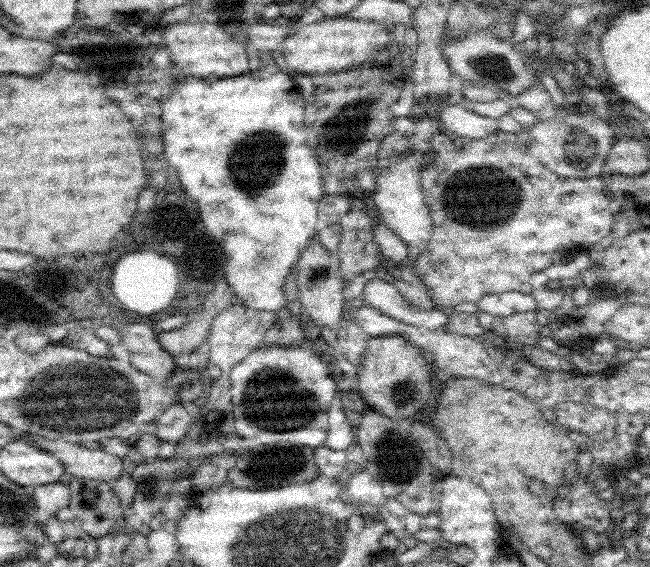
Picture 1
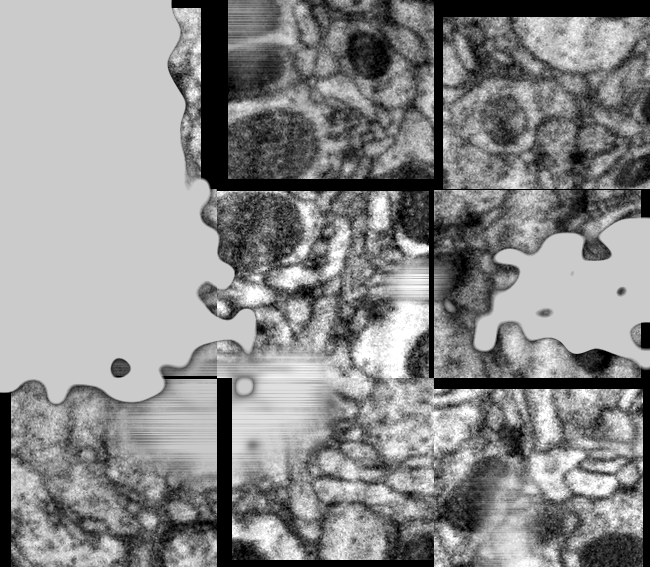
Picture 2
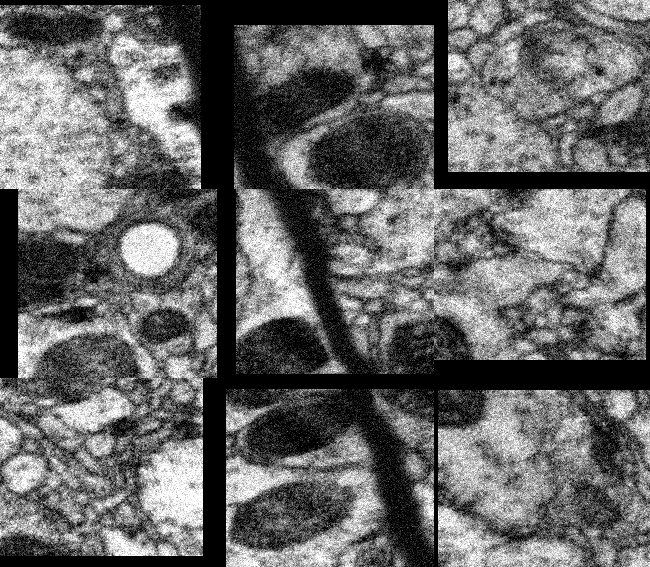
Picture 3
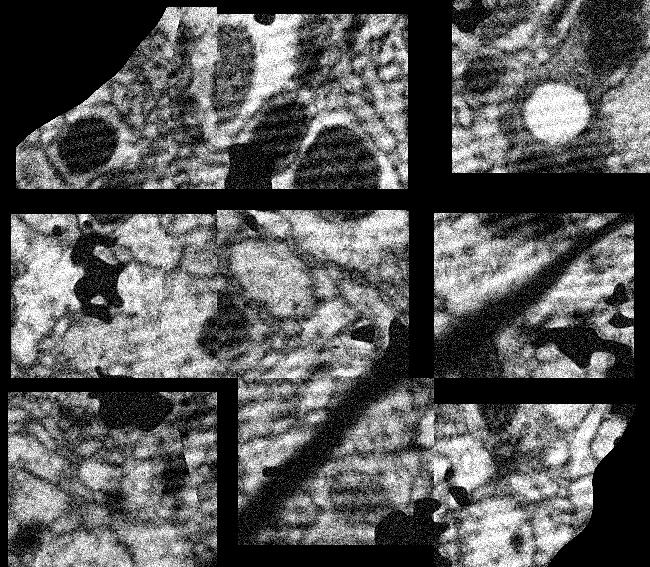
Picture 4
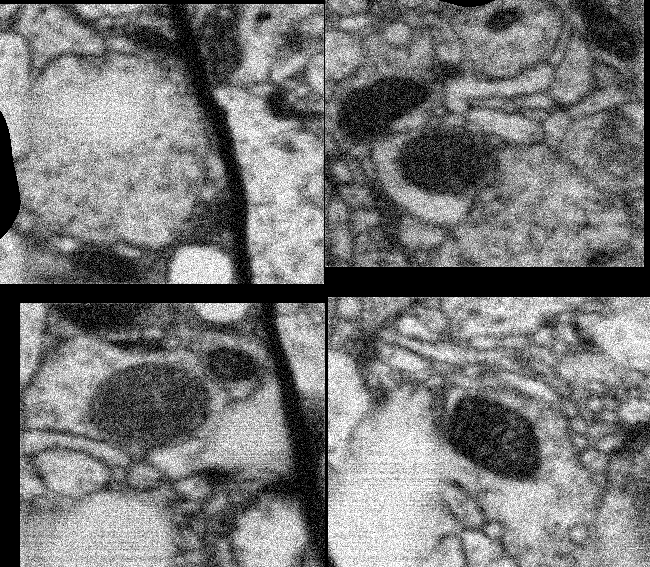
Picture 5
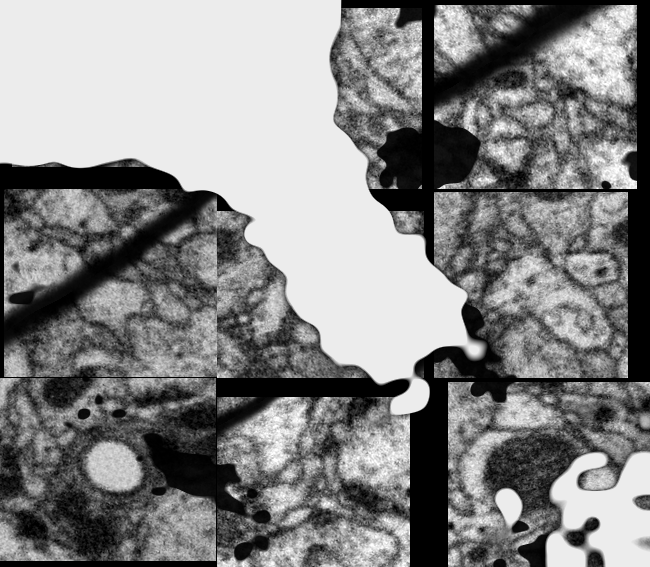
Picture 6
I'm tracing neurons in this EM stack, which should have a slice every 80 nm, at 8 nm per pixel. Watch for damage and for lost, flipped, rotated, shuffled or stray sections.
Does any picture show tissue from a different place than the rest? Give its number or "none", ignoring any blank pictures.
none

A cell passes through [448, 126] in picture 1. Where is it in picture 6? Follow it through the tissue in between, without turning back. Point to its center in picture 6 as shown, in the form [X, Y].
[483, 524]

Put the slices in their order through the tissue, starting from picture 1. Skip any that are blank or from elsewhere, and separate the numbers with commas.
1, 2, 4, 5, 3, 6

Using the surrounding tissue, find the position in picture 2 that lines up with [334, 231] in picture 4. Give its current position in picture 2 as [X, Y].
[274, 546]

